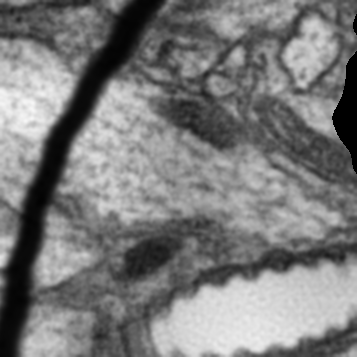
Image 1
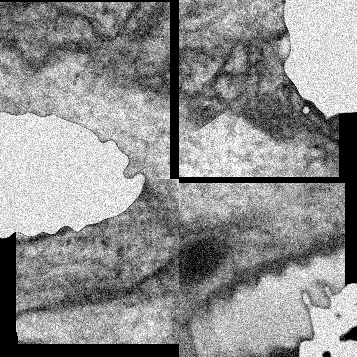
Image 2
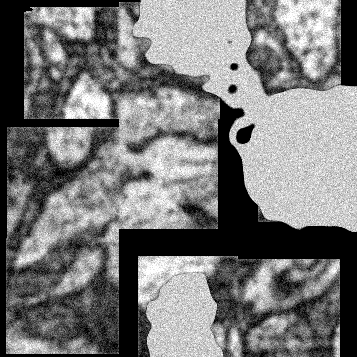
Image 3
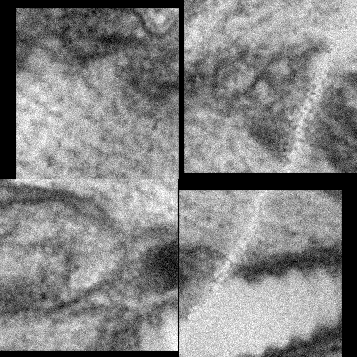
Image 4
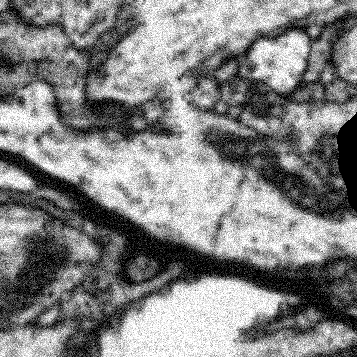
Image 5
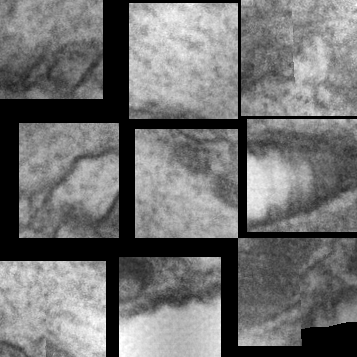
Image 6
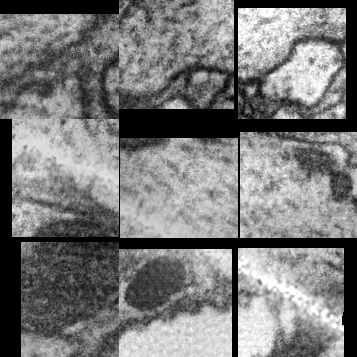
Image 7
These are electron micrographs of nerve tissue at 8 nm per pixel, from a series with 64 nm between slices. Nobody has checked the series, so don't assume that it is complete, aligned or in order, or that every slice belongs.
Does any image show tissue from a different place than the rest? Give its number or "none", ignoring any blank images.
3

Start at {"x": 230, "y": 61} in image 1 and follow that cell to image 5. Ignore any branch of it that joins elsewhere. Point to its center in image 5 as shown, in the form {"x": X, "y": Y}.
{"x": 224, "y": 73}

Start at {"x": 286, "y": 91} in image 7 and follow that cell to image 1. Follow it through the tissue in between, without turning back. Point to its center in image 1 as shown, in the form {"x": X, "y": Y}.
{"x": 313, "y": 49}

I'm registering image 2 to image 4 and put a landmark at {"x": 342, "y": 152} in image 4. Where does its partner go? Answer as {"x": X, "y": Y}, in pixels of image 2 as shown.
{"x": 333, "y": 149}

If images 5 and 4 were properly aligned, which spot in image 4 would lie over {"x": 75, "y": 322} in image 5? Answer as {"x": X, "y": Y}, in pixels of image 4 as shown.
{"x": 91, "y": 320}

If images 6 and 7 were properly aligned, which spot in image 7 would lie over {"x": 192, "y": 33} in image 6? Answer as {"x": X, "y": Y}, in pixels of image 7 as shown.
{"x": 190, "y": 170}

